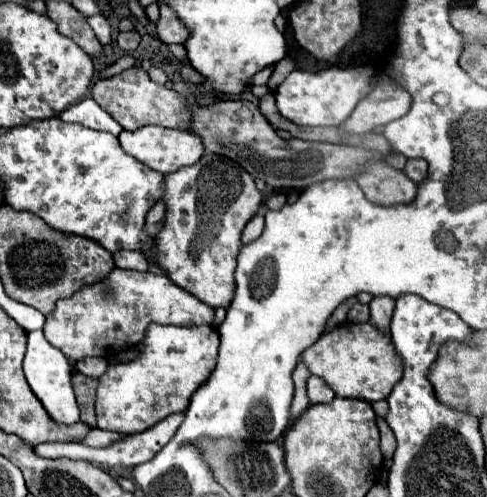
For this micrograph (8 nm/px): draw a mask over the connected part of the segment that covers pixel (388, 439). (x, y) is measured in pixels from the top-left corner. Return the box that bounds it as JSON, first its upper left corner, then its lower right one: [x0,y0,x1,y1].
[376,417,397,459]

